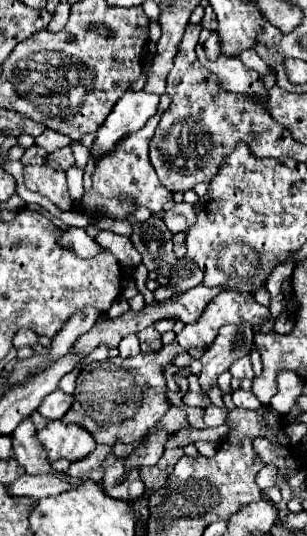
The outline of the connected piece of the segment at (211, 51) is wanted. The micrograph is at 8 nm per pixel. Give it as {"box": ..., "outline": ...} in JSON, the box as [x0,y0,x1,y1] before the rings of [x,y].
{"box":[204,32,221,61],"outline":[[[212,32],[204,43],[205,55],[210,61],[215,61],[221,54],[220,38],[217,32]]]}

